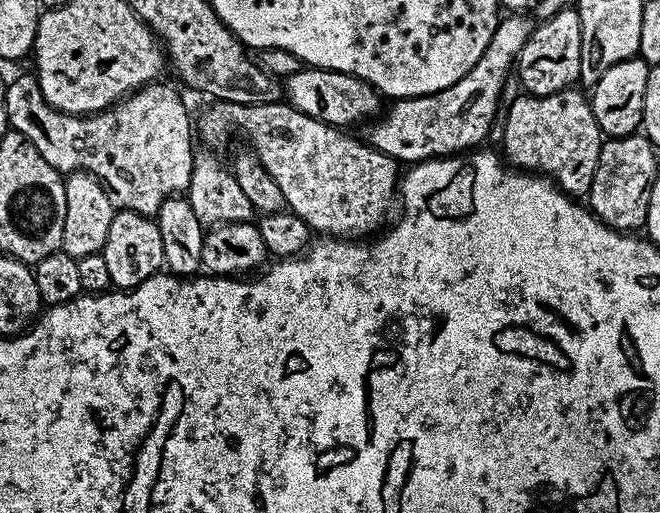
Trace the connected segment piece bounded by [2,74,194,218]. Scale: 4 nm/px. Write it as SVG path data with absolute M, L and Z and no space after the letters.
M35 75L20 76L5 92L2 98L6 102L9 125L21 132L27 140L61 174L86 172L96 177L103 185L113 211L133 211L143 216L155 217L166 200L187 193L191 180L192 136L194 140L194 120L188 117L188 108L184 100L164 82L151 86L123 99L114 110L105 110L87 118L70 116L59 112L44 101L40 83Z

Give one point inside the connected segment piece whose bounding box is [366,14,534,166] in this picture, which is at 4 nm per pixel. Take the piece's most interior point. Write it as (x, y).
(453, 121)

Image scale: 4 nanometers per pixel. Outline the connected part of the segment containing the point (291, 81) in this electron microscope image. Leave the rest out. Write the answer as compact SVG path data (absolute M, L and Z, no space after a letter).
M305 67L303 71L287 77L286 100L302 114L341 130L347 129L347 124L356 124L359 120L371 121L382 112L381 97L365 80L345 72L331 72L325 68Z

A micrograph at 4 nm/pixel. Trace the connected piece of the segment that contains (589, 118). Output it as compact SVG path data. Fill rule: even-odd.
M576 86L564 88L550 96L520 94L506 112L507 108L502 116L503 159L513 169L535 170L568 197L587 197L590 182L594 182L594 170L598 166L602 143L602 133L594 118L591 99Z

